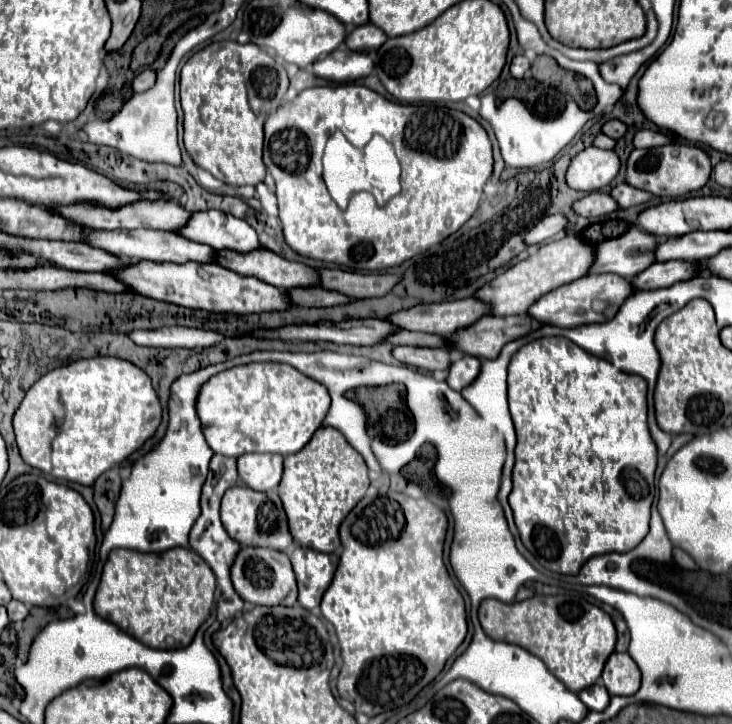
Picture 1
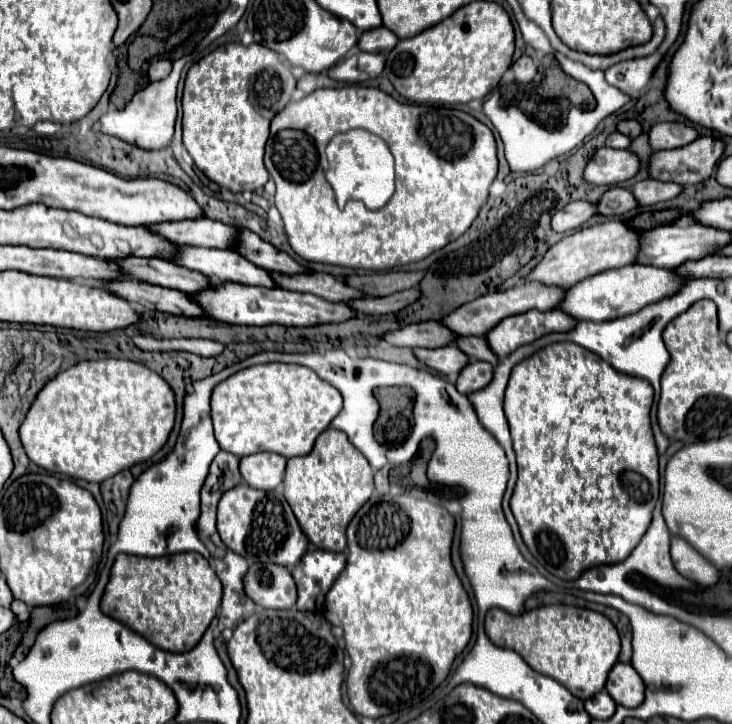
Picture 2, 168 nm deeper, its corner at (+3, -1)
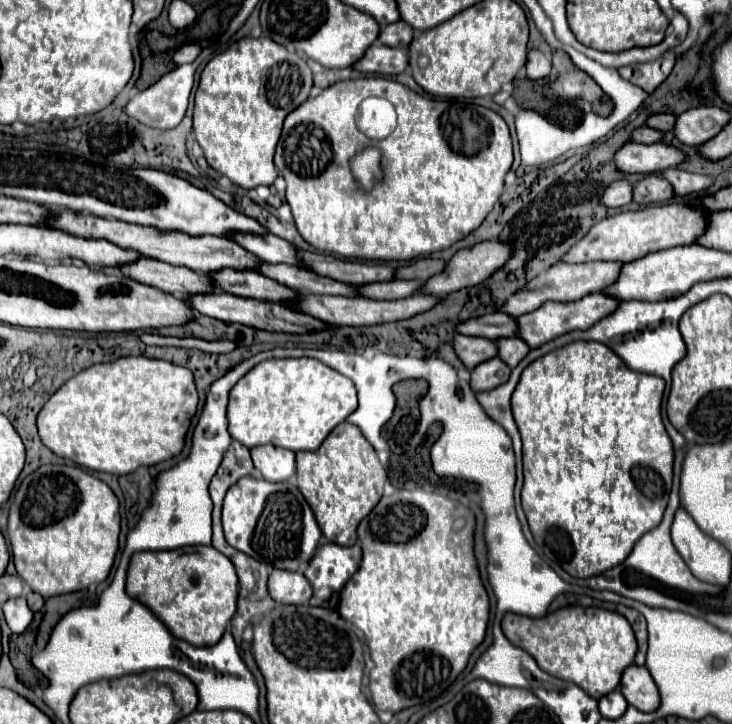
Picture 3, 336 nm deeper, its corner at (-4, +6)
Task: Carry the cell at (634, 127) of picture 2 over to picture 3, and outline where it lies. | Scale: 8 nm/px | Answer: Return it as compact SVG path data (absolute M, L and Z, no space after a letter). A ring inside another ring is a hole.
M654 114L646 120L646 126L654 128L654 130L660 130L660 132L666 132L674 126L674 114Z

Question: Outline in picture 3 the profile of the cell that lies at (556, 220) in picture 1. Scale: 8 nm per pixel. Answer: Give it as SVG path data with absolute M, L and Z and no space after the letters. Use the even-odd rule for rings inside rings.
M616 180L600 196L600 204L606 208L620 208L630 204L630 198L632 198L632 184L628 180Z

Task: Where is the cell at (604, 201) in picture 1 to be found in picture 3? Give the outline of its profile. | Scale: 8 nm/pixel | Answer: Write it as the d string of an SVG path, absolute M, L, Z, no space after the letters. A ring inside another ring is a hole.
M646 176L634 184L632 202L636 204L658 204L674 196L672 186L662 176Z

